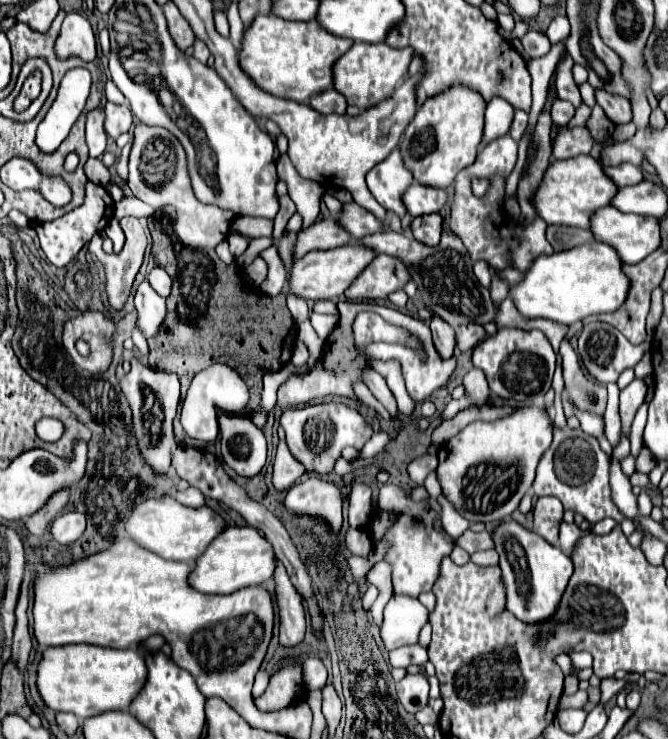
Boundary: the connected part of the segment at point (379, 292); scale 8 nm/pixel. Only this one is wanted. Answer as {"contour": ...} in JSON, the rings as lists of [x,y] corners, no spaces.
{"contour":[[[379,254],[373,258],[371,266],[355,278],[355,282],[345,290],[347,300],[377,300],[377,298],[387,298],[391,292],[401,290],[405,282],[411,280],[407,274],[407,268],[403,262],[399,262],[393,256]]]}

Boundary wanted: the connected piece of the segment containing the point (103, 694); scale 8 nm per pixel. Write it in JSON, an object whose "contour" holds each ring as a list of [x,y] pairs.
{"contour":[[[67,644],[45,648],[37,664],[37,690],[47,708],[71,712],[85,720],[109,710],[123,710],[143,688],[147,666],[135,648],[115,650],[91,644]]]}

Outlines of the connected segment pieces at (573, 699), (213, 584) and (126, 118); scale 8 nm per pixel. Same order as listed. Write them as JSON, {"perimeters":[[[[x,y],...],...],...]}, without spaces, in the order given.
{"perimeters":[[[[577,690],[573,696],[563,696],[559,702],[559,710],[563,708],[583,708],[589,702],[589,694],[585,690]]],[[[229,526],[207,546],[207,550],[195,560],[193,570],[189,572],[189,586],[205,594],[231,594],[247,586],[259,586],[269,580],[275,570],[271,544],[251,526]]],[[[105,104],[105,132],[113,140],[117,140],[123,132],[129,132],[133,124],[133,114],[127,104]]]]}

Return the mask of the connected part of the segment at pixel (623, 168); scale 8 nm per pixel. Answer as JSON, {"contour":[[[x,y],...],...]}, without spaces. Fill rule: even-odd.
{"contour":[[[619,164],[619,166],[603,166],[603,172],[607,174],[607,178],[611,178],[611,182],[615,182],[617,188],[629,186],[629,184],[637,184],[643,180],[641,168],[633,166],[633,164]]]}

